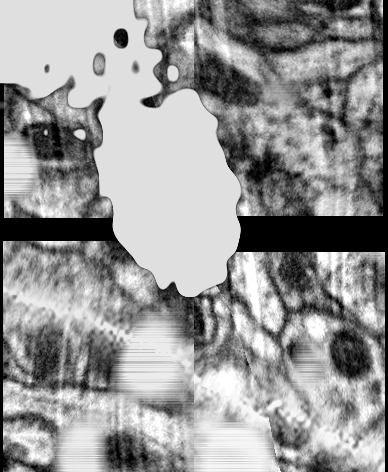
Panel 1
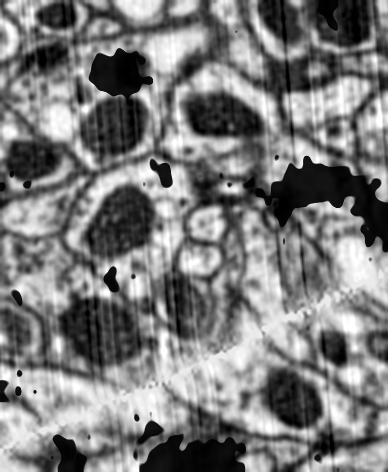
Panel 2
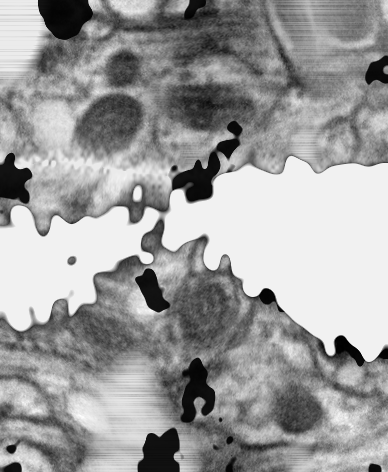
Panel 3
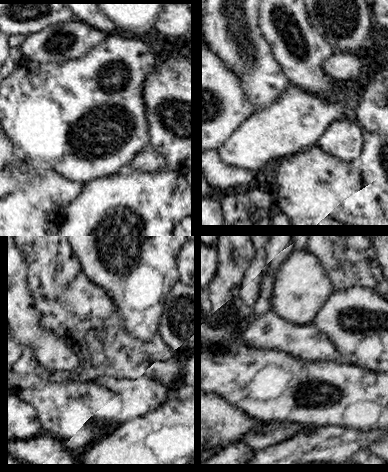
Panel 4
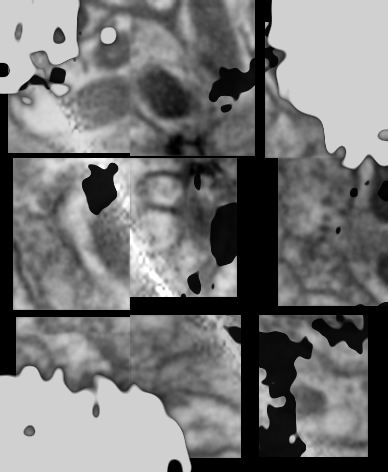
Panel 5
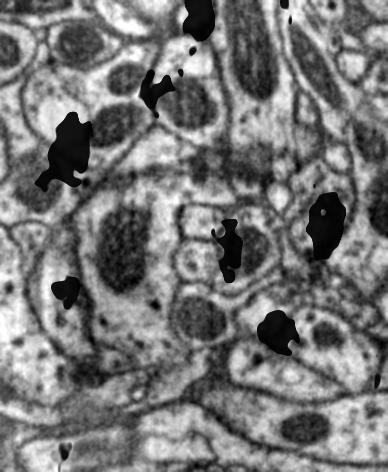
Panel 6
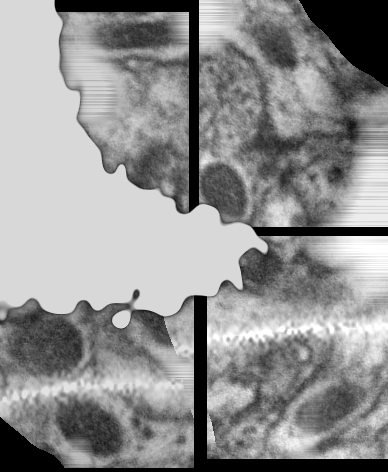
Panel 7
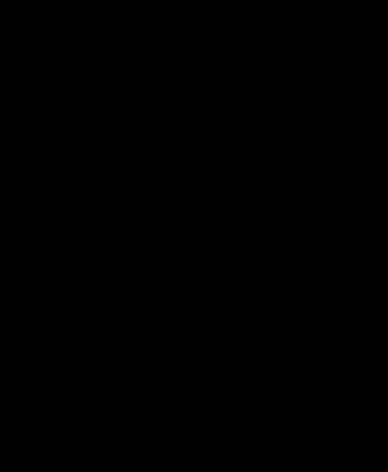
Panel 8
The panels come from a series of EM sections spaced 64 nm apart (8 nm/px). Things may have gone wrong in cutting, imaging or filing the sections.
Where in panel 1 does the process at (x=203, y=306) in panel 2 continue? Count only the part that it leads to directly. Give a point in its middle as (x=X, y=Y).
(x=191, y=305)

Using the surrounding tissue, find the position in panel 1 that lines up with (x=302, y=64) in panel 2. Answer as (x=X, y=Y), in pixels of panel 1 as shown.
(x=287, y=26)

